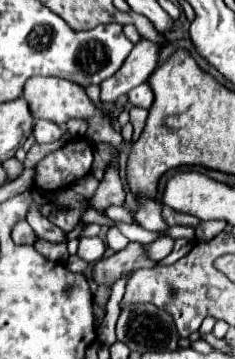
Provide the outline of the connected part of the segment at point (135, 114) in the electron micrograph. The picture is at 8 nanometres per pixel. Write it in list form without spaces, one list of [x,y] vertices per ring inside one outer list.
[[[130,108],[130,120],[134,124],[134,134],[132,134],[132,142],[136,142],[144,130],[144,122],[146,122],[148,110],[144,108]]]

